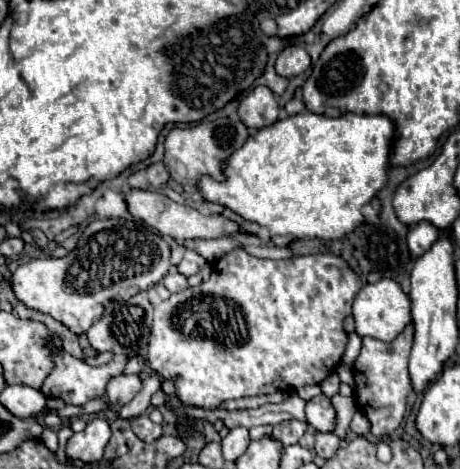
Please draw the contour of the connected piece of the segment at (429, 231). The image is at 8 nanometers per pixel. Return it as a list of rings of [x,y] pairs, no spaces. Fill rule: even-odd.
[[[421,221],[415,227],[411,227],[409,235],[407,235],[407,245],[409,245],[411,255],[421,257],[425,251],[429,251],[431,245],[435,243],[435,239],[437,239],[437,233],[439,231],[427,221]]]

